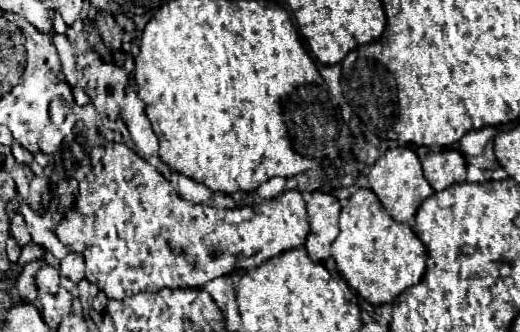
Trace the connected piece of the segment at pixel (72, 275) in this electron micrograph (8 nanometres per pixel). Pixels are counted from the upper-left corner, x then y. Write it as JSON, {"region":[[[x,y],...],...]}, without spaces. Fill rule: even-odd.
{"region":[[[68,252],[62,260],[60,260],[60,274],[70,278],[72,282],[78,282],[84,278],[84,260],[80,254],[76,252]]]}

